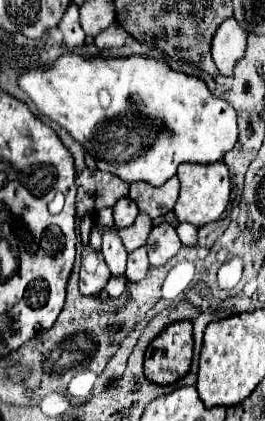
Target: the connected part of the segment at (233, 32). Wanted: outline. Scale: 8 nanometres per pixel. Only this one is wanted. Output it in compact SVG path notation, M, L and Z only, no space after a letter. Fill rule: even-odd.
M233 17L223 21L221 27L217 29L217 33L213 37L213 45L211 45L213 61L221 75L227 77L233 73L235 65L243 59L245 47L247 47L247 31L243 27L239 27Z

